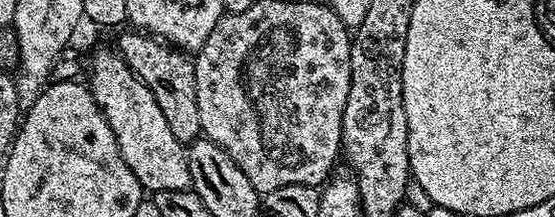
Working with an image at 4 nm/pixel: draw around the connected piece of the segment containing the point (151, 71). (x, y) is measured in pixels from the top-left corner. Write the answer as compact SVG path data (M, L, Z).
M127 29L127 34L122 34L116 43L116 49L122 58L132 68L132 72L138 75L138 79L150 89L152 96L156 96L156 104L160 104L160 112L164 112L164 120L168 120L168 128L172 128L172 136L183 144L189 144L202 134L200 124L200 108L196 108L196 76L194 75L194 63L183 51L173 47L169 42L163 42L152 34L139 32L137 29Z

